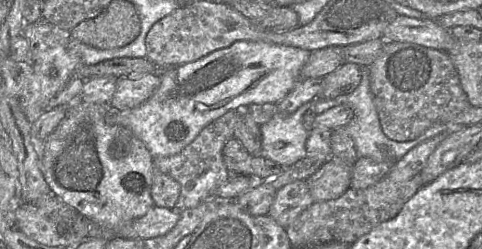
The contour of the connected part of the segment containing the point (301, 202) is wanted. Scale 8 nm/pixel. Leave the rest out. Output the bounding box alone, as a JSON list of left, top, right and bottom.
[268,181,312,229]

